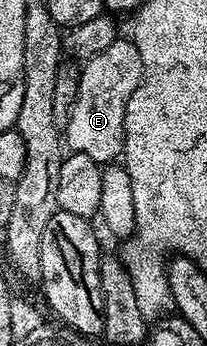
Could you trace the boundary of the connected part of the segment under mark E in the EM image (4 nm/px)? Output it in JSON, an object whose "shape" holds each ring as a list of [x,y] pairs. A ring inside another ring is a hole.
{"shape":[[[118,37],[113,44],[107,46],[107,49],[84,60],[80,73],[79,93],[75,97],[75,105],[71,109],[71,117],[63,128],[63,143],[70,152],[78,151],[91,157],[97,163],[108,165],[114,162],[125,149],[127,101],[131,101],[131,93],[135,93],[135,89],[141,83],[143,57],[139,57],[139,49],[133,44],[132,38]]]}

